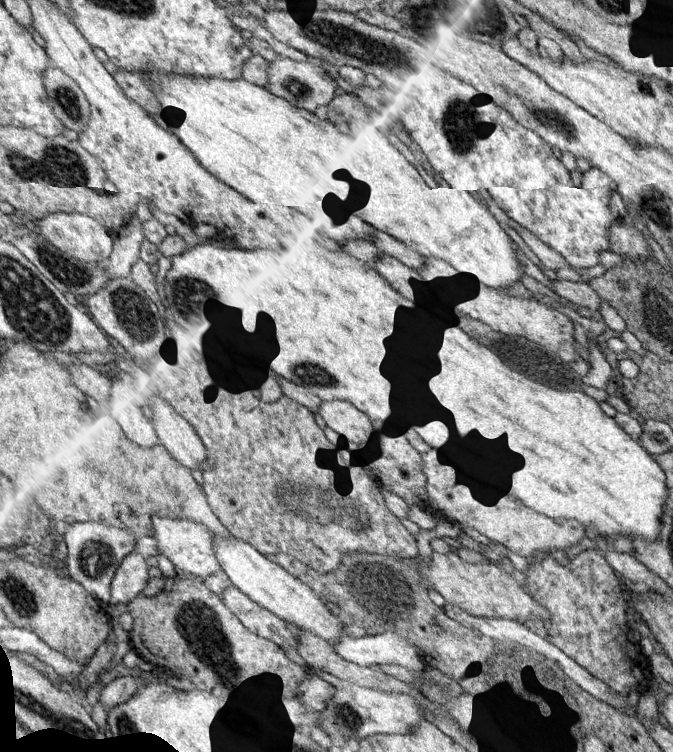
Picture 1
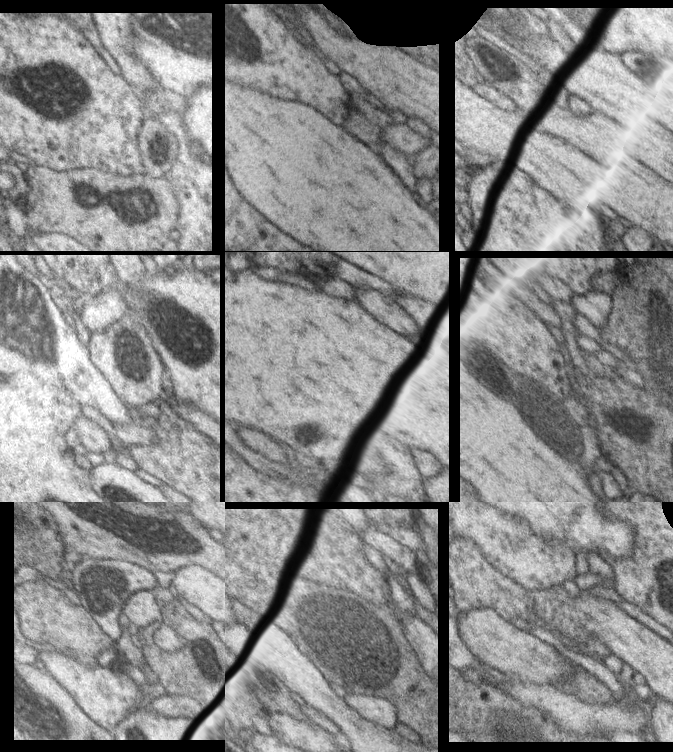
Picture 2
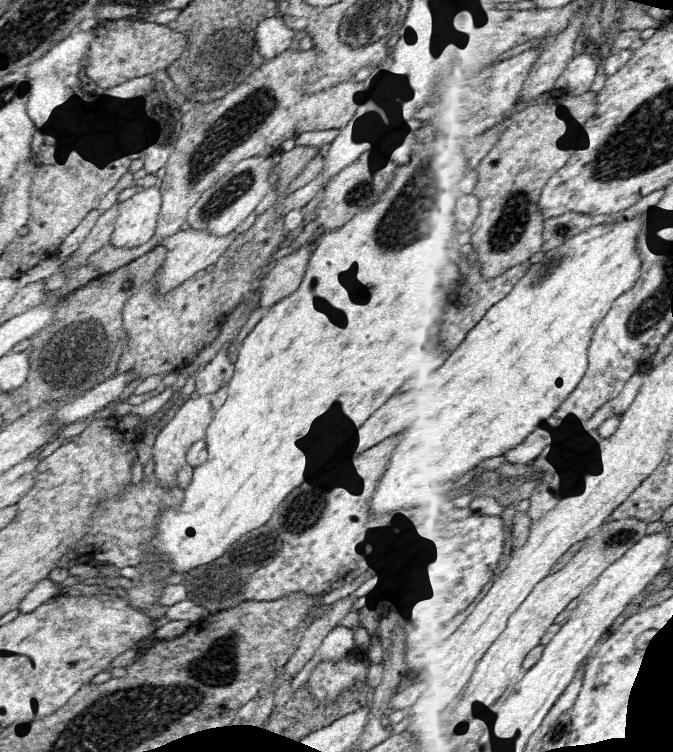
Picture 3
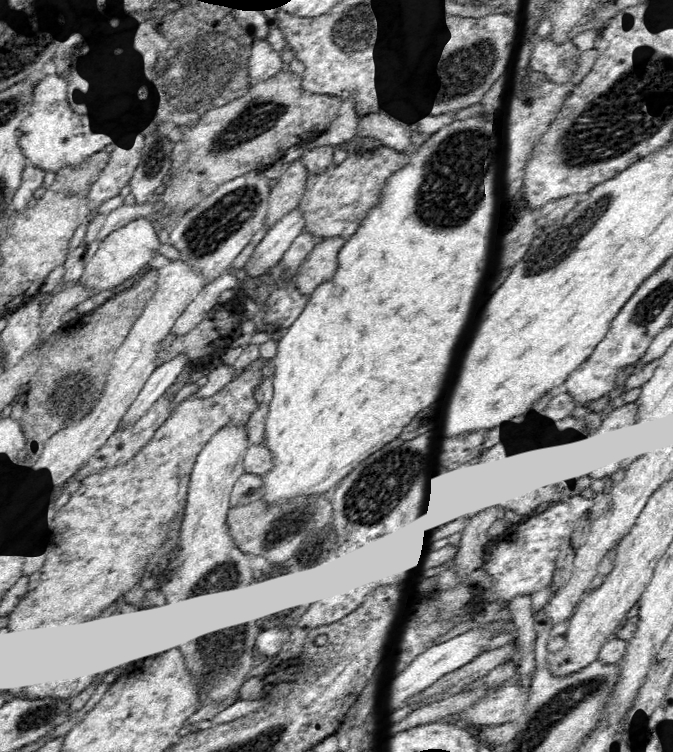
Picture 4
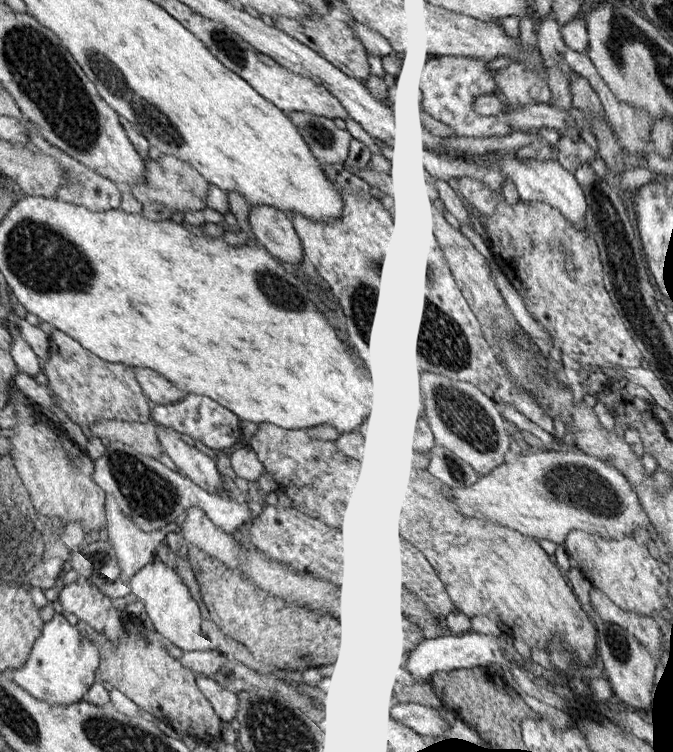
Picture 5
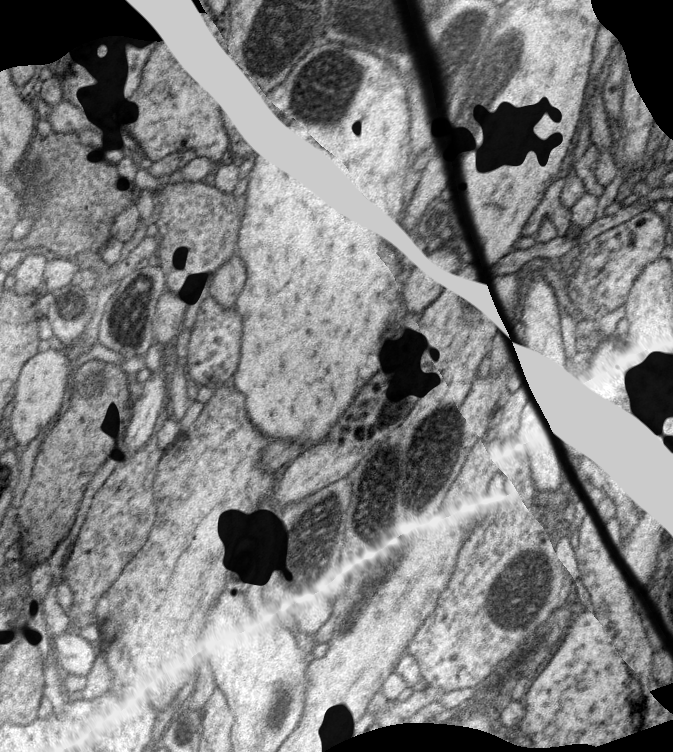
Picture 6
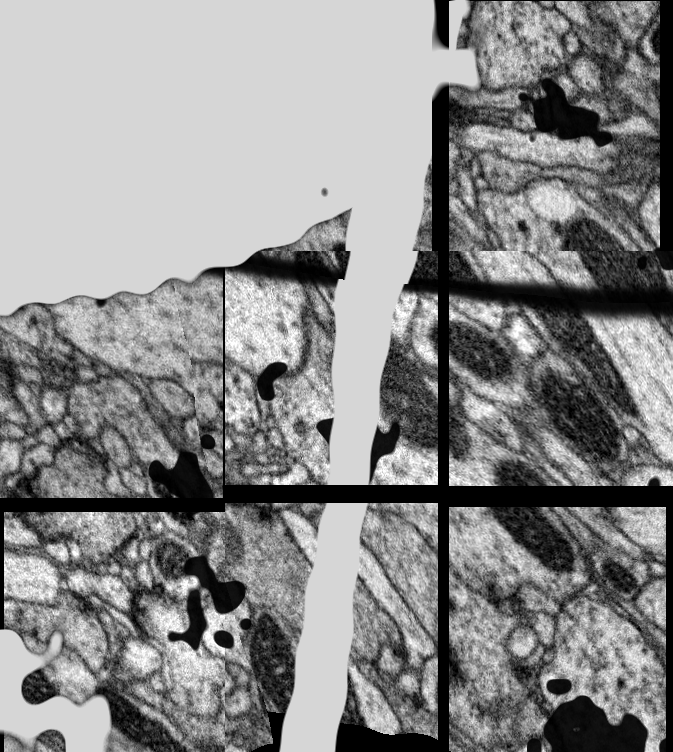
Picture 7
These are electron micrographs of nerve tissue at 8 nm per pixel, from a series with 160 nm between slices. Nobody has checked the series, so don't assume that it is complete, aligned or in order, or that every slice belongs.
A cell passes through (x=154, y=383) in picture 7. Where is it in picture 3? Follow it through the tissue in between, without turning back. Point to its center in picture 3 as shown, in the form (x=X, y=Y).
(x=284, y=276)

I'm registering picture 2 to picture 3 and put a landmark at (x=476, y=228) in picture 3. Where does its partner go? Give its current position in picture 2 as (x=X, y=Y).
(x=170, y=241)

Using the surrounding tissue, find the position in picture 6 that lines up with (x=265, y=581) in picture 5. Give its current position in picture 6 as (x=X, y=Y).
(x=84, y=474)

